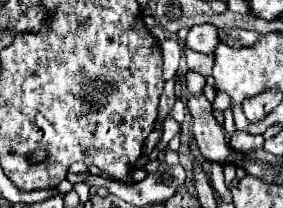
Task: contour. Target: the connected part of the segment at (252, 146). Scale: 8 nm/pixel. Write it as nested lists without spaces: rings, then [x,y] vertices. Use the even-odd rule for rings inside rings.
[[[234,133],[230,137],[230,147],[234,151],[256,151],[264,145],[263,135],[248,135],[248,133]]]

